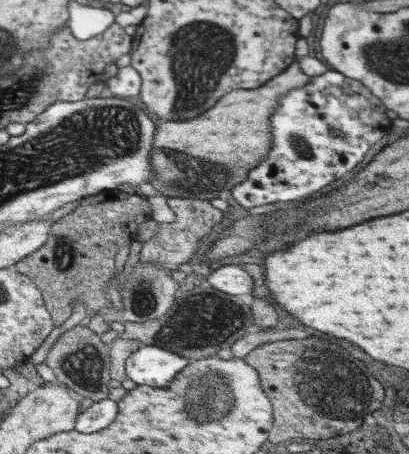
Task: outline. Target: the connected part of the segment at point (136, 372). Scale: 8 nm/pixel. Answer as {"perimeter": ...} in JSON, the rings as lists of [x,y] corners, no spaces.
{"perimeter":[[[144,344],[127,361],[127,374],[138,385],[170,387],[170,384],[191,364],[189,357],[158,345]]]}

